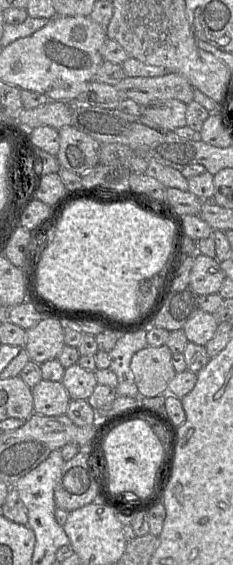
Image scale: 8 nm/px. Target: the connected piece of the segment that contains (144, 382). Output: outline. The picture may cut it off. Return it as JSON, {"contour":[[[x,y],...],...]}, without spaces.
{"contour":[[[165,345],[146,346],[136,352],[130,362],[140,397],[156,397],[168,394],[168,385],[176,372],[172,353]]]}

